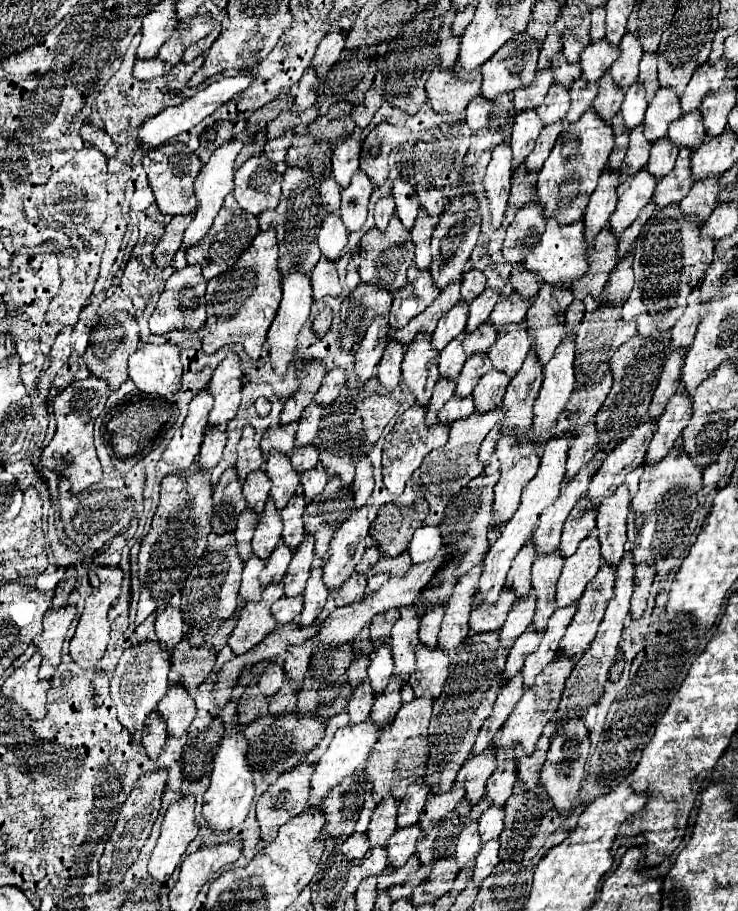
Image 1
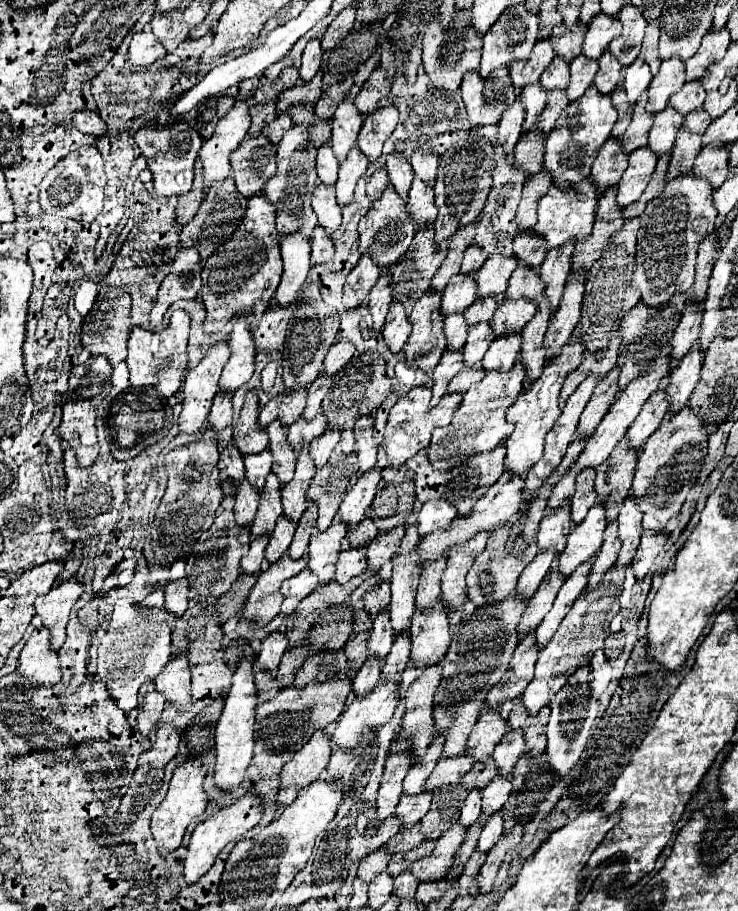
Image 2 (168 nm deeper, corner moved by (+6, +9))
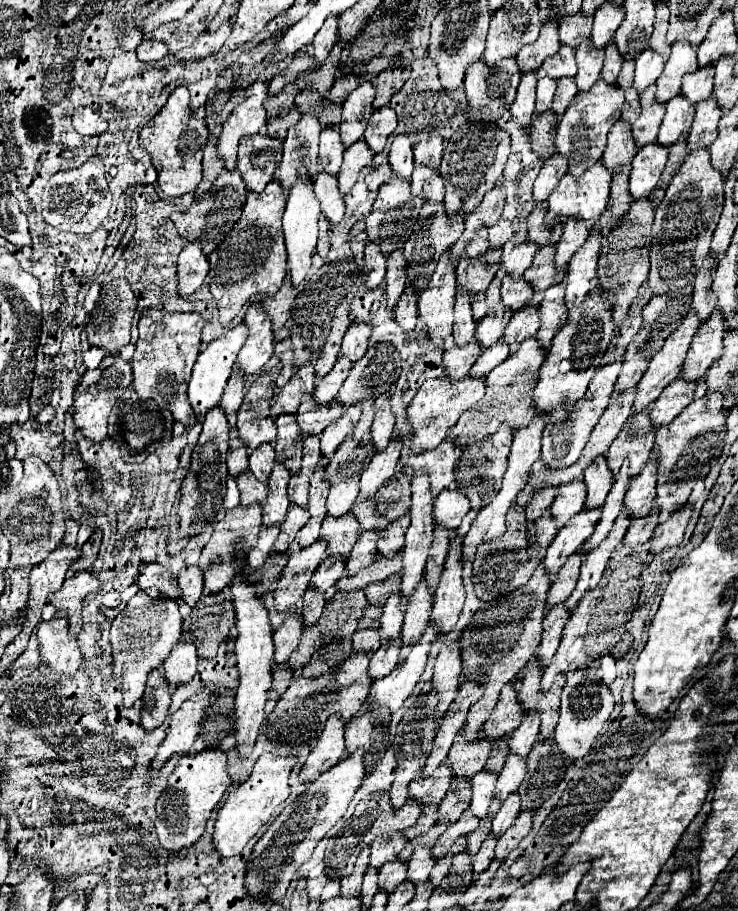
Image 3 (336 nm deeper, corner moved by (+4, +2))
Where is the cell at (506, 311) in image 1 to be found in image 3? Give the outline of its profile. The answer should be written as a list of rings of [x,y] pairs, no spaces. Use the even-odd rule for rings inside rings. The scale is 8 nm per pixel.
[[[548,244],[546,248],[540,248],[532,260],[532,266],[528,268],[528,272],[524,272],[524,278],[532,284],[534,292],[544,292],[548,286],[562,282],[564,276],[568,274],[568,270],[558,270],[556,262],[554,262],[554,254],[556,254],[556,246]]]

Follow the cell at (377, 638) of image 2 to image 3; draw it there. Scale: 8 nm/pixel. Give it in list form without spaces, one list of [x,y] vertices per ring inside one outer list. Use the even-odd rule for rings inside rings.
[[[394,590],[386,604],[384,604],[384,612],[380,618],[382,624],[382,638],[398,638],[400,630],[402,630],[402,622],[404,622],[404,612],[406,612],[406,604],[404,598],[400,594],[400,590]]]

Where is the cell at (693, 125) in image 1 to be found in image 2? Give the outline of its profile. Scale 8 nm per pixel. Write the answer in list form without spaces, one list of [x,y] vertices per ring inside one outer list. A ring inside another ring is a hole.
[[[700,81],[686,83],[684,89],[680,89],[678,93],[674,93],[674,97],[670,97],[670,107],[674,107],[680,115],[688,115],[700,109],[702,103],[704,103],[704,89]]]

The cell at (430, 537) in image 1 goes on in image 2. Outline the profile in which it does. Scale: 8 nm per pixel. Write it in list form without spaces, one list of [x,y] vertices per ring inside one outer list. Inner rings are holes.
[[[434,499],[422,505],[420,513],[418,513],[418,535],[424,537],[436,529],[442,529],[446,525],[450,525],[456,519],[456,509],[446,503],[444,499]]]

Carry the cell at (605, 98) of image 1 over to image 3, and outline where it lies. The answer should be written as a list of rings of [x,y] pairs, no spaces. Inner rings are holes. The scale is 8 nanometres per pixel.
[[[612,40],[606,44],[604,50],[606,50],[606,60],[604,60],[604,68],[602,68],[602,78],[608,82],[616,82],[616,76],[622,68],[624,58],[620,56],[620,52],[616,50],[616,44]]]

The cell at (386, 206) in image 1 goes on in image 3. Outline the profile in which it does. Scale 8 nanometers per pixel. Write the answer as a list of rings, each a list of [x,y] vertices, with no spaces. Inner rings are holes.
[[[388,159],[378,166],[373,166],[373,168],[369,167],[364,181],[368,190],[378,195],[380,184],[382,184],[384,180],[388,180],[390,176],[392,176],[392,169]]]

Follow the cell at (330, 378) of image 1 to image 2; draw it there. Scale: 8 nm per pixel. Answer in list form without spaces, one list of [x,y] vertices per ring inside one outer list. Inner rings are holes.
[[[344,341],[342,343],[334,343],[330,347],[326,359],[324,359],[324,369],[322,371],[326,375],[334,377],[352,359],[352,355],[354,355],[354,347],[350,343],[344,343]]]

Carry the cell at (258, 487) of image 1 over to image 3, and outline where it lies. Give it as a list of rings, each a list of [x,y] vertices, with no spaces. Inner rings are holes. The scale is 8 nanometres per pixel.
[[[262,444],[260,448],[252,450],[250,452],[250,472],[260,480],[260,482],[266,482],[272,468],[274,468],[274,448],[272,444]]]

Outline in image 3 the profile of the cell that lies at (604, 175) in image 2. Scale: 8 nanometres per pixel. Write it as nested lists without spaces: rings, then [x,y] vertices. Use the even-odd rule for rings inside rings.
[[[618,120],[614,128],[608,132],[608,144],[602,162],[604,166],[608,166],[608,170],[616,170],[624,164],[630,164],[634,156],[636,156],[636,144],[632,140],[632,128],[630,124]]]

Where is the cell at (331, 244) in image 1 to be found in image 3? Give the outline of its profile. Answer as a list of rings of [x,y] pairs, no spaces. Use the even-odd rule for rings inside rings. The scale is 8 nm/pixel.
[[[320,172],[314,180],[314,192],[322,204],[322,212],[332,224],[338,224],[344,216],[344,196],[338,190],[338,180],[326,172]]]

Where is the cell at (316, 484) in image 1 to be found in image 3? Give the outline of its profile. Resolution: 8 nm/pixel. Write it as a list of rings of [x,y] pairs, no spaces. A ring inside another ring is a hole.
[[[351,407],[342,414],[339,420],[332,422],[332,424],[324,430],[324,434],[322,434],[322,438],[320,438],[322,456],[330,458],[330,456],[336,452],[336,448],[340,446],[340,442],[342,442],[344,438],[352,435],[360,416],[361,409],[358,407]]]

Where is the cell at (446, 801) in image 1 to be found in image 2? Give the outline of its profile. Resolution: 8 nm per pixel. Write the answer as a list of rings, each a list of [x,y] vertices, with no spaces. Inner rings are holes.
[[[460,753],[458,757],[440,757],[432,775],[426,779],[426,789],[434,791],[442,785],[460,783],[462,775],[466,771],[470,771],[472,765],[474,765],[474,761],[470,761],[470,757],[466,757],[464,753]]]

